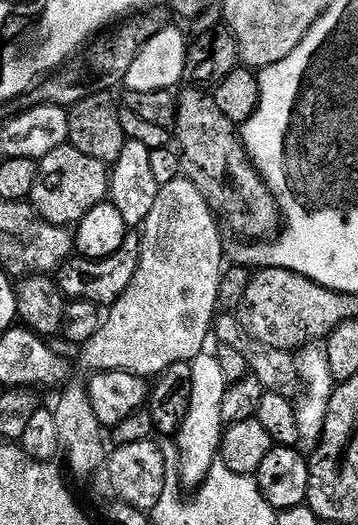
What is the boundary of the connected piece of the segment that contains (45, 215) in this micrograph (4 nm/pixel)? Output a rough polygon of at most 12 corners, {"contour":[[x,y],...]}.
{"contour":[[71,143],[41,157],[30,204],[72,227],[109,200],[109,166]]}

